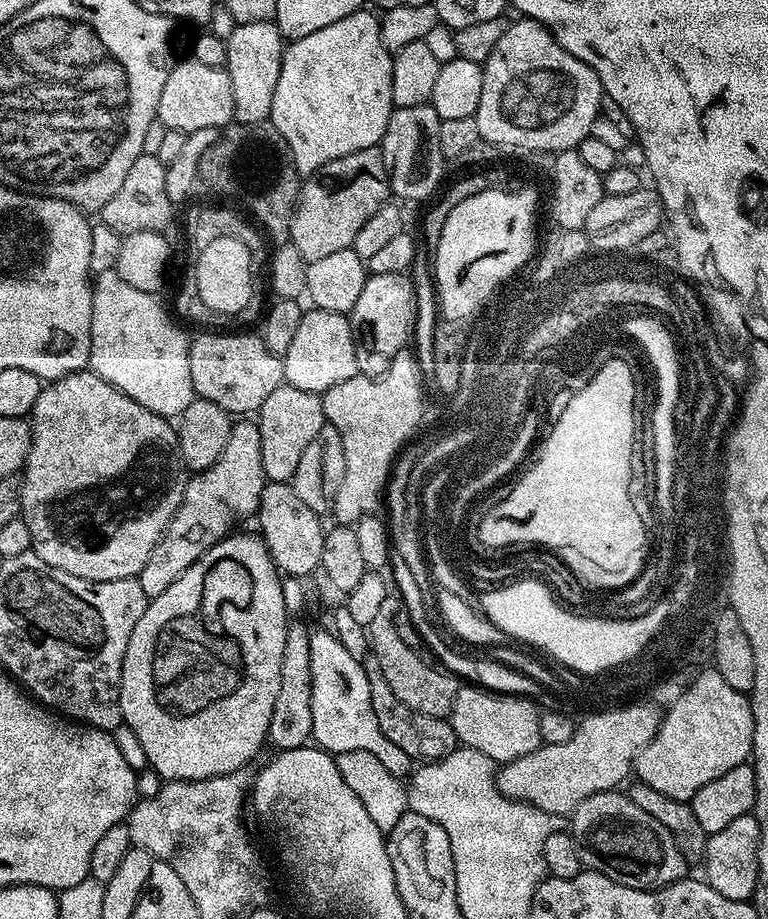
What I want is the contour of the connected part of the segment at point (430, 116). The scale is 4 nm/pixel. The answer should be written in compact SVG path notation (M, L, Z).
M431 103L396 108L393 111L382 141L384 164L388 168L388 183L393 197L401 196L396 198L404 201L424 200L427 196L437 195L436 187L446 167L442 146L438 146L440 122L440 115L433 110Z

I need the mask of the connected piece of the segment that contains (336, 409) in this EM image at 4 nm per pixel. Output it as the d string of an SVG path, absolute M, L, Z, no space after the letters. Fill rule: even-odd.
M412 350L394 354L390 370L384 376L362 376L346 378L338 386L330 386L322 394L324 419L338 430L342 438L342 450L346 450L346 478L338 490L334 509L337 525L355 526L364 516L379 513L380 499L392 472L392 463L400 447L415 433L422 418L422 402L426 376L420 373L420 364Z

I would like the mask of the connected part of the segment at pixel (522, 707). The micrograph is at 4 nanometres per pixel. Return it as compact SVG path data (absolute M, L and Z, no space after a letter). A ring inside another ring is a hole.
M462 686L454 698L450 723L463 747L478 750L503 766L540 747L540 714L541 709L527 696L494 692L479 686Z

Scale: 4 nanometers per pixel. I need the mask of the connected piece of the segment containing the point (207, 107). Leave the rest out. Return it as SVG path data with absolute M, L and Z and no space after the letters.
M191 58L177 59L166 78L166 86L162 86L162 98L158 98L156 115L169 128L185 134L194 130L223 130L234 120L234 86L230 86L230 78L224 68L205 66Z

